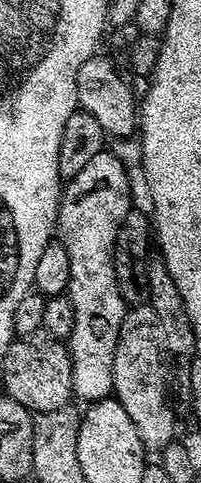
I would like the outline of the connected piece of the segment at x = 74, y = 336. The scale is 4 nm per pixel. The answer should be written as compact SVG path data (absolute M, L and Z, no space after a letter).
M111 149L99 151L97 157L92 157L86 163L85 169L81 169L81 173L77 173L77 177L66 180L59 197L57 239L64 253L67 254L65 295L71 302L75 318L75 324L69 336L69 343L71 343L69 387L74 398L76 395L77 398L84 399L84 404L87 405L108 398L115 389L115 378L111 372L111 366L115 360L121 325L129 310L128 304L123 302L115 276L115 238L119 222L130 210L132 210L132 206L127 168L124 167L121 160L116 158Z

